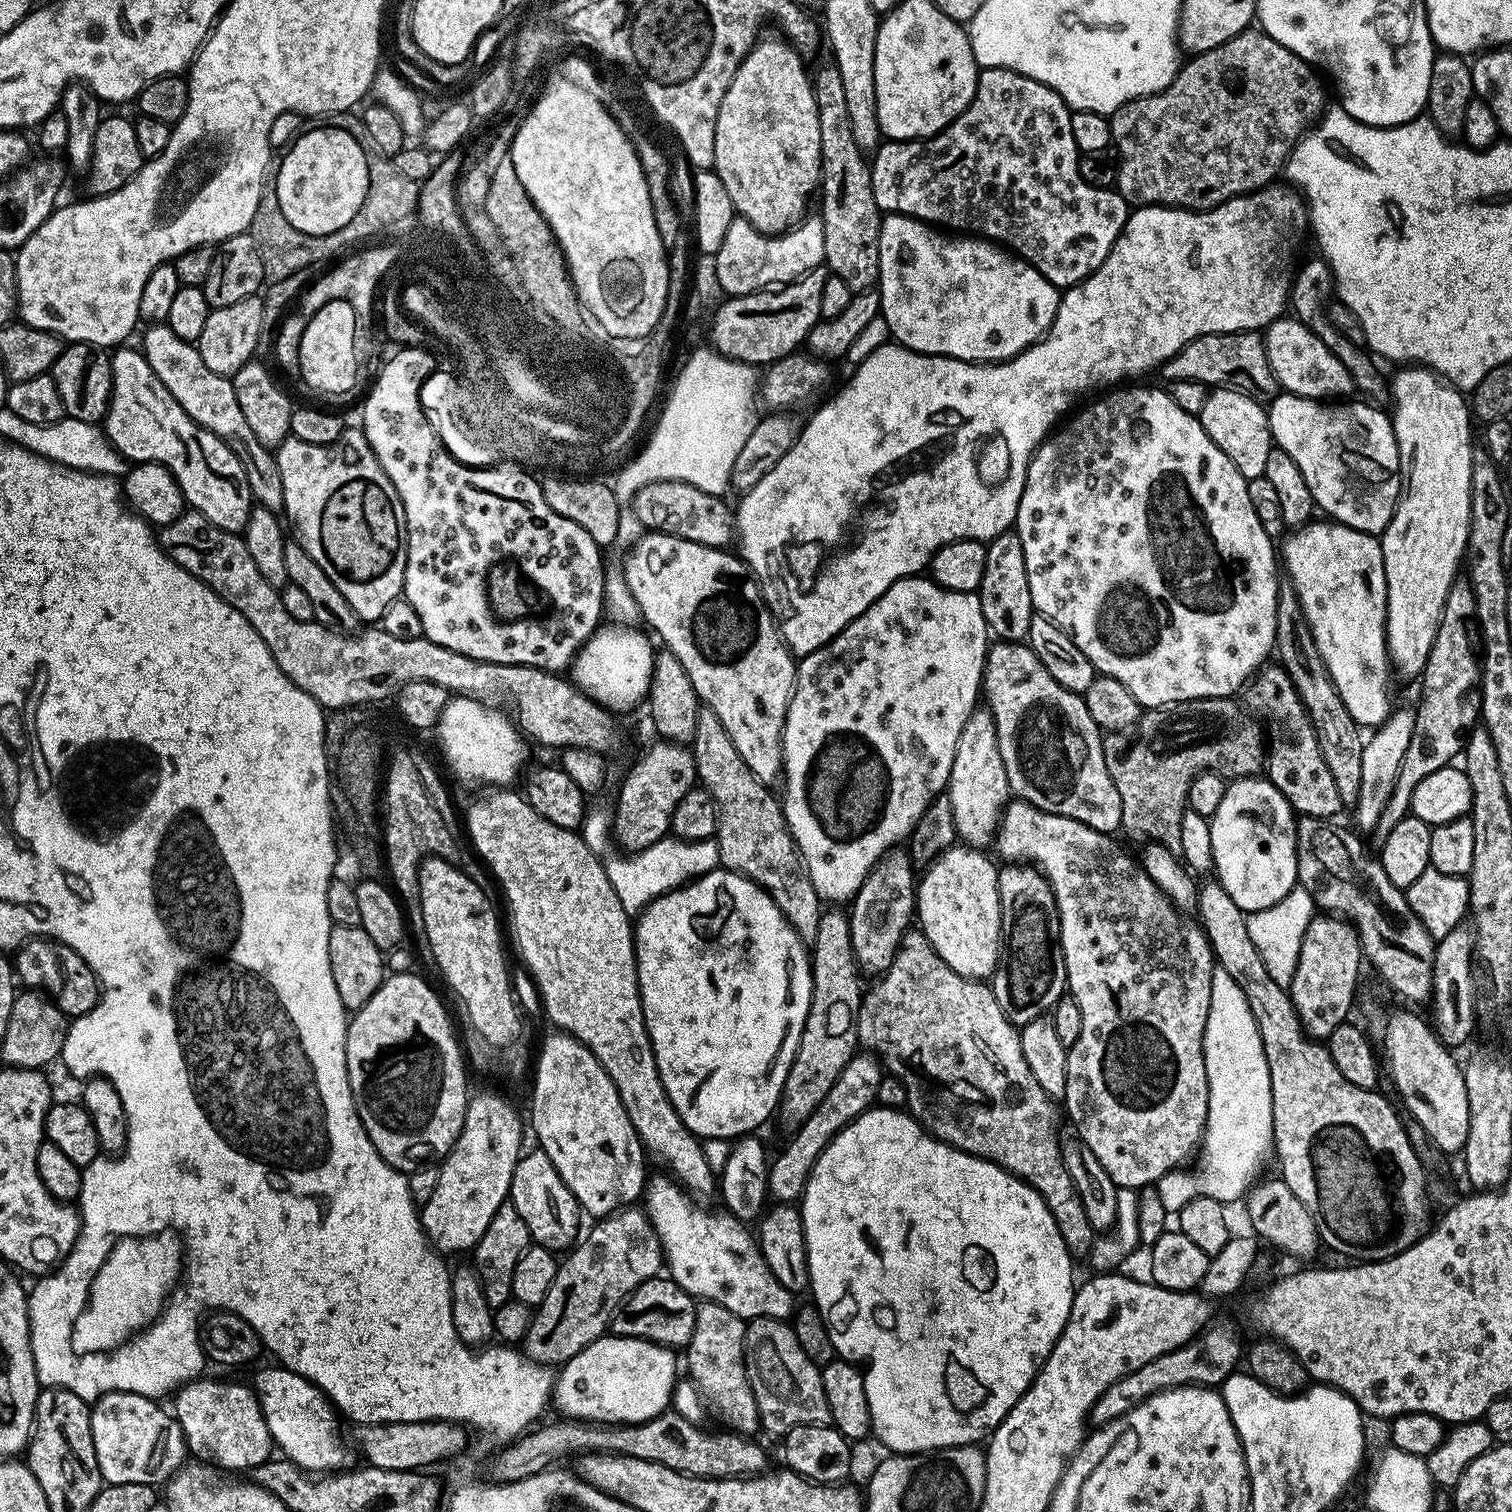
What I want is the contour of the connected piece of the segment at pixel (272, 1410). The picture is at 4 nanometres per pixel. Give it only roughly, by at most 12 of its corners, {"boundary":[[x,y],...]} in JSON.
{"boundary":[[288,1368],[250,1380],[273,1445],[305,1472],[349,1463],[341,1421]]}

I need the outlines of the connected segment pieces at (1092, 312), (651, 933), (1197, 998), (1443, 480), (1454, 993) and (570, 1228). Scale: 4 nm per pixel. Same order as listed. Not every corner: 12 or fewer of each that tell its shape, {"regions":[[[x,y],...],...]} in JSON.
{"regions":[[[1306,200],[1129,211],[1010,360],[887,342],[734,508],[793,657],[1095,388],[1285,315]],[[717,870],[634,924],[642,1014],[692,1135],[777,1111],[805,941]],[[1004,805],[1048,879],[1075,1135],[1117,1188],[1197,1155],[1212,948],[1074,818]],[[1390,380],[1406,483],[1378,543],[1386,656],[1424,671],[1470,530],[1473,417]],[[1460,925],[1437,941],[1432,1024],[1450,1048],[1475,1015],[1475,933]],[[545,1152],[521,1155],[510,1203],[543,1248],[577,1243],[582,1209]]]}

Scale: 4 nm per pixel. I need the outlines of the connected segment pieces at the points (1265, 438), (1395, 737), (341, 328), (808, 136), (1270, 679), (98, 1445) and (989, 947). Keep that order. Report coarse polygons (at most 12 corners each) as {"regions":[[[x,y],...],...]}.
{"regions":[[[1213,387],[1198,419],[1249,482],[1274,441],[1267,407]],[[1397,707],[1364,742],[1355,827],[1371,833],[1414,734]],[[335,300],[308,320],[302,378],[340,396],[356,384],[356,315]],[[757,39],[722,98],[714,170],[774,236],[821,183],[805,61]],[[1269,663],[1242,704],[1264,712],[1266,778],[1303,815],[1341,811],[1306,706]],[[150,1396],[91,1405],[101,1481],[163,1485],[186,1463],[175,1415]],[[971,846],[918,880],[919,931],[958,974],[1002,955],[998,868]]]}

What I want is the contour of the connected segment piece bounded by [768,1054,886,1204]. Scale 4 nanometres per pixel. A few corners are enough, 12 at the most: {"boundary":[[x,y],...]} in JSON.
{"boundary":[[846,1062],[768,1166],[768,1195],[796,1204],[826,1146],[876,1104],[886,1069]]}

